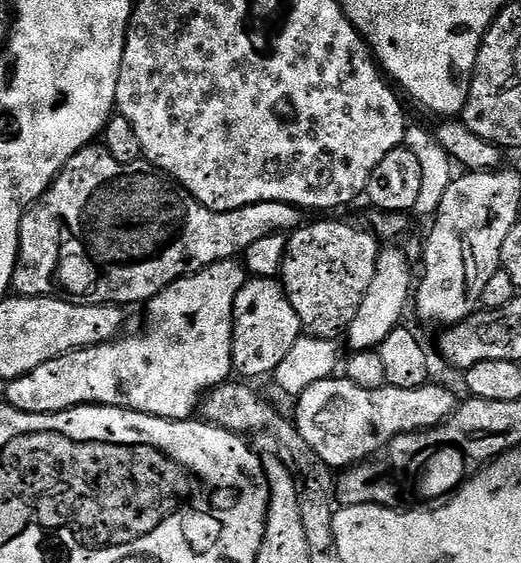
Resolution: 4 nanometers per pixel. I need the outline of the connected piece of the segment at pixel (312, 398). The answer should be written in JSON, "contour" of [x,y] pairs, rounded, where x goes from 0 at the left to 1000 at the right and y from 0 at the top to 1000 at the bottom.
{"contour":[[[637,668],[593,684],[564,718],[562,748],[585,789],[593,789],[628,828],[664,831],[710,813],[762,774],[821,764],[854,748],[873,730],[877,705],[858,686],[685,689],[685,682],[662,668]]]}

